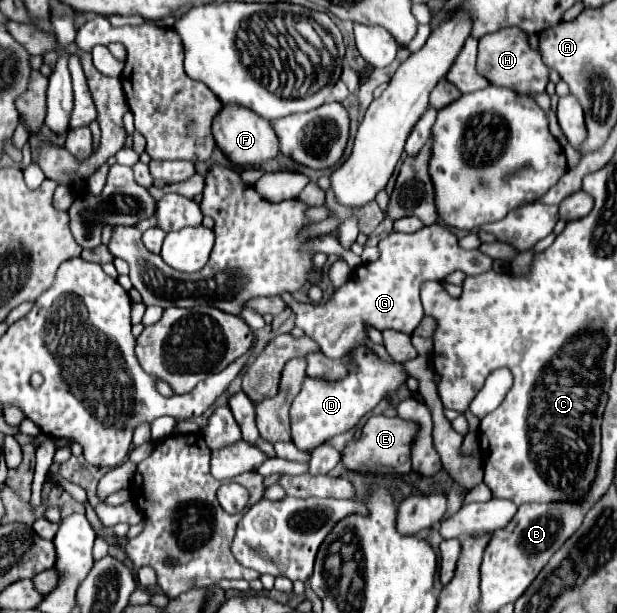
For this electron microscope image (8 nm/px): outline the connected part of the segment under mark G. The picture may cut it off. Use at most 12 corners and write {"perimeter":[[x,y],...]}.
{"perimeter":[[440,224],[394,232],[328,302],[294,302],[330,358],[376,330],[412,334],[420,286],[492,270]]}

